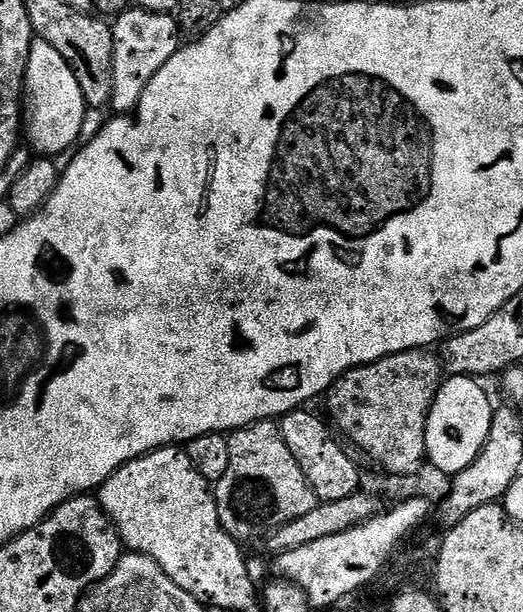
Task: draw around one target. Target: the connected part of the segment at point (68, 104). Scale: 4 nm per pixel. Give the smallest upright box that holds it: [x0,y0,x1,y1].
[23,38,85,157]

